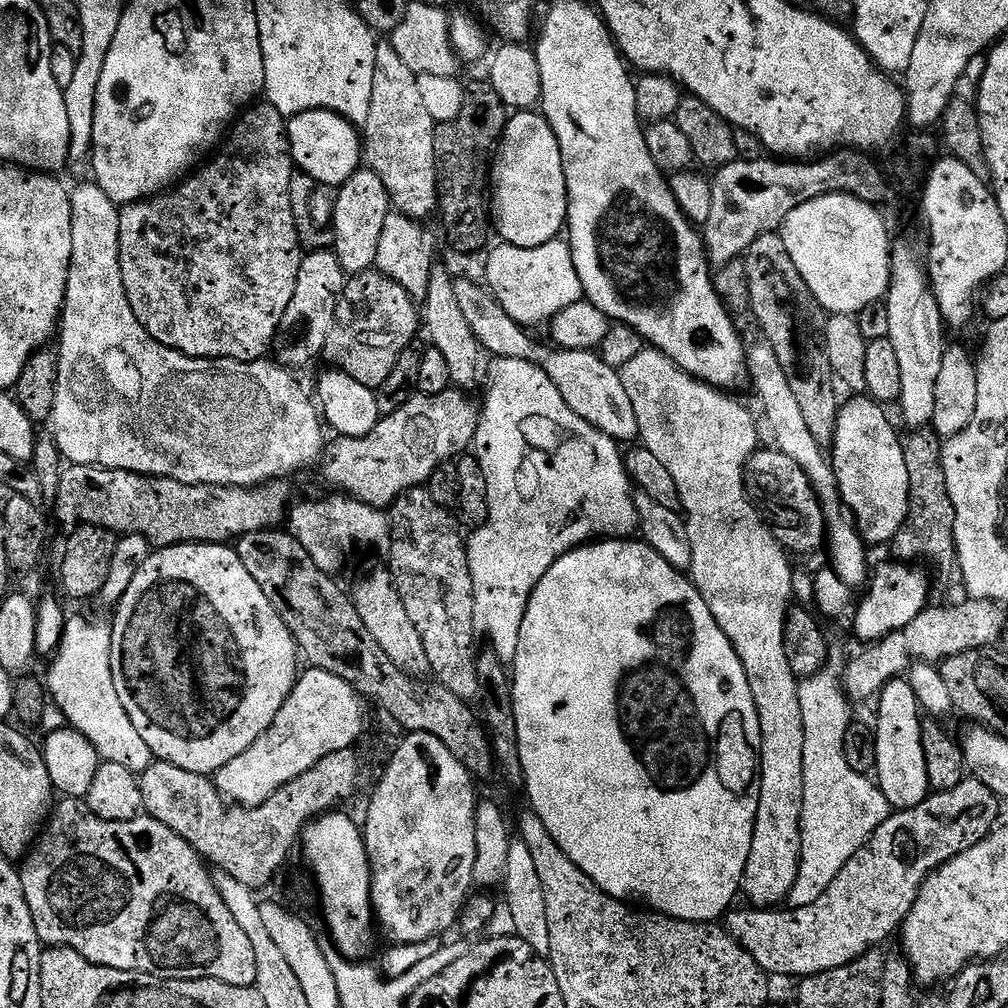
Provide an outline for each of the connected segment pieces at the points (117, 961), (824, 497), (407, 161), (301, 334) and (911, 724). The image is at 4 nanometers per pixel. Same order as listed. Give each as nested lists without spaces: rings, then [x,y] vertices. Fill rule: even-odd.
[[[64,798],[53,807],[47,824],[18,868],[24,897],[30,906],[30,914],[34,918],[34,926],[41,945],[78,950],[82,958],[98,966],[110,966],[114,970],[145,972],[160,976],[163,980],[217,980],[230,986],[251,988],[258,978],[254,946],[250,946],[246,930],[242,930],[242,926],[234,922],[234,914],[226,910],[226,902],[222,902],[222,894],[218,894],[213,873],[211,871],[208,873],[208,870],[210,871],[210,868],[205,858],[190,846],[190,842],[174,834],[174,830],[162,826],[162,822],[158,822],[153,816],[141,814],[126,822],[106,822],[98,818],[98,814],[91,812],[87,803],[80,798]]]
[[[751,343],[746,350],[749,381],[752,386],[755,386],[764,406],[764,412],[776,442],[774,444],[775,449],[797,462],[799,468],[803,470],[803,473],[811,482],[824,514],[826,546],[830,548],[831,562],[829,563],[831,569],[834,570],[842,582],[846,583],[852,590],[856,590],[858,586],[863,587],[867,583],[870,574],[870,564],[868,568],[868,558],[866,556],[868,546],[864,543],[863,536],[860,534],[855,520],[852,519],[851,512],[844,507],[837,486],[837,476],[832,470],[827,455],[822,454],[824,452],[823,447],[807,429],[802,410],[799,409],[798,401],[795,400],[795,395],[791,391],[785,371],[782,370],[777,355],[774,354],[767,343],[759,343],[754,345]]]
[[[390,42],[377,43],[374,50],[374,91],[370,93],[370,118],[362,125],[362,160],[372,169],[378,178],[382,178],[382,186],[386,186],[388,196],[392,200],[392,208],[409,216],[412,220],[427,221],[427,216],[437,211],[436,198],[436,159],[434,158],[434,138],[437,122],[430,118],[418,90],[418,76]]]
[[[335,251],[312,252],[303,257],[298,270],[298,282],[294,286],[294,298],[290,298],[290,306],[286,306],[286,314],[282,314],[282,322],[276,331],[274,356],[279,363],[289,369],[297,370],[303,364],[311,362],[324,351],[330,338],[330,326],[334,326],[336,301],[344,293],[346,273],[338,262]]]
[[[907,679],[888,681],[878,694],[876,704],[876,766],[875,783],[882,790],[889,809],[917,808],[930,794],[925,755],[922,754],[920,721],[922,709]]]

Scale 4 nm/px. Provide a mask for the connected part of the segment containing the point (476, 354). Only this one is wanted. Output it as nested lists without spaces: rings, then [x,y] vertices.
[[[440,266],[433,267],[429,278],[428,293],[422,301],[422,328],[430,339],[431,347],[436,348],[446,357],[450,366],[450,378],[453,385],[460,390],[468,387],[482,376],[480,356],[482,349],[478,338],[474,338],[474,330],[470,330],[470,322],[466,322],[466,314],[462,314],[462,305],[454,295],[454,276]]]

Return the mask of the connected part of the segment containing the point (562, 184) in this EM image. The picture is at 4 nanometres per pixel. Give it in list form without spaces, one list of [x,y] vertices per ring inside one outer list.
[[[520,110],[509,115],[504,136],[496,146],[490,165],[490,219],[495,235],[519,248],[542,246],[557,239],[568,223],[568,187],[562,166],[562,150],[550,122],[539,111]]]

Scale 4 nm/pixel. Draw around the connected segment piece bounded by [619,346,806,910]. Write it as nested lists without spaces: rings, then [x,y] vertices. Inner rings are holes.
[[[645,346],[638,355],[630,358],[624,368],[619,369],[622,384],[625,386],[627,396],[631,405],[634,406],[634,415],[637,419],[639,430],[639,443],[650,454],[655,454],[661,460],[662,466],[666,466],[666,471],[674,478],[674,486],[678,488],[678,498],[682,515],[688,521],[688,533],[690,534],[690,550],[692,551],[692,566],[690,569],[690,579],[692,584],[702,594],[706,606],[710,606],[710,614],[714,614],[714,622],[722,626],[722,634],[730,638],[730,646],[738,654],[742,662],[742,670],[746,670],[746,682],[750,682],[750,694],[754,694],[754,706],[758,710],[758,726],[762,734],[762,746],[760,747],[760,793],[758,794],[758,812],[754,822],[754,836],[750,842],[749,858],[744,871],[744,883],[742,885],[742,896],[751,907],[765,910],[775,909],[783,905],[788,899],[790,890],[798,876],[798,866],[800,865],[800,819],[802,818],[802,790],[804,789],[804,775],[802,774],[802,750],[806,750],[806,730],[802,730],[802,706],[800,705],[800,685],[794,670],[790,670],[790,662],[786,662],[786,646],[784,645],[784,622],[788,609],[794,600],[792,590],[792,574],[794,564],[791,564],[789,553],[779,542],[772,532],[769,521],[765,519],[759,508],[752,502],[748,489],[744,487],[744,468],[748,464],[748,459],[758,451],[756,444],[760,440],[760,432],[756,429],[756,420],[752,417],[752,412],[740,400],[735,400],[735,395],[727,391],[713,388],[712,385],[704,383],[702,380],[695,380],[690,374],[686,374],[666,354],[662,354],[656,348]]]

